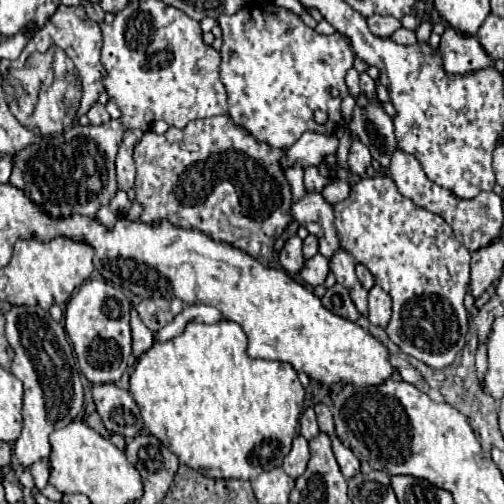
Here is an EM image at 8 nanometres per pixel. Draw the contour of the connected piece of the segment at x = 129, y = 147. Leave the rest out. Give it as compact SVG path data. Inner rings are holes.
M127 130L123 136L123 144L117 154L117 188L129 190L135 182L135 164L133 164L133 149L137 143L136 136Z

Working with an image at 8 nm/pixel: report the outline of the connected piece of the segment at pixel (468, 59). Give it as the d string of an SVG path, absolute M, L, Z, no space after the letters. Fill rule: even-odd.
M447 28L441 36L439 52L443 58L443 68L451 76L465 76L469 72L493 66L493 58L485 52L473 34L461 34L453 28Z

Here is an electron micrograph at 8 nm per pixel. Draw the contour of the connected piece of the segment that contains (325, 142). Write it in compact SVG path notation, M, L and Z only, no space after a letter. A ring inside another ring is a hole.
M305 132L291 148L287 148L285 158L281 160L283 166L319 166L327 156L335 154L337 138L333 134L317 134Z

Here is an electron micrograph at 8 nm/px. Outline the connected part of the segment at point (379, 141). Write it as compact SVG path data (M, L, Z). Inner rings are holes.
M361 94L355 104L353 120L349 122L349 128L371 150L371 156L381 164L381 168L387 170L391 154L397 148L397 142L393 136L393 122L383 112L381 104L367 100Z

